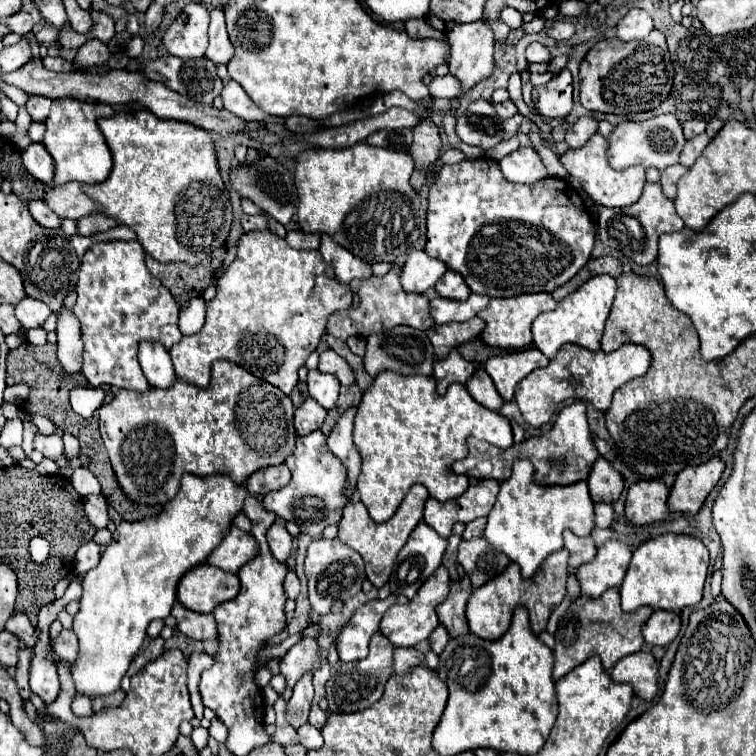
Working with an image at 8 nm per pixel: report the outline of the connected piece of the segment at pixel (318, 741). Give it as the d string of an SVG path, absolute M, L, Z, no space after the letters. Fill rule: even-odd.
M310 723L302 725L298 731L298 743L306 749L320 749L322 747L322 735L318 729L314 729Z

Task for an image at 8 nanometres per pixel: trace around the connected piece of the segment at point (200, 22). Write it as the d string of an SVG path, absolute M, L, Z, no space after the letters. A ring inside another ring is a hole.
M188 3L176 21L164 31L162 43L170 55L182 59L204 57L208 47L210 13L202 3Z

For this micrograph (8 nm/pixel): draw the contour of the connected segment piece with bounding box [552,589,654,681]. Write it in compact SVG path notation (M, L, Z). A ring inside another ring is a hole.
M610 589L598 597L598 601L586 601L586 597L578 597L560 619L558 629L554 633L556 647L554 647L554 671L552 679L558 681L574 667L584 663L586 659L598 655L602 659L602 667L610 671L622 657L636 653L644 647L644 637L640 627L650 617L654 609L638 609L634 613L622 613L620 609L620 595L618 589Z

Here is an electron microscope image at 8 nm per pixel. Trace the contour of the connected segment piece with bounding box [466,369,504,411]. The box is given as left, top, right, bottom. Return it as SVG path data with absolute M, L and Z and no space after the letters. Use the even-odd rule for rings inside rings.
M478 369L478 371L470 377L470 381L466 381L466 389L468 389L468 393L470 393L480 405L484 405L486 409L498 411L498 409L502 407L502 403L504 403L502 397L498 395L498 391L496 391L496 387L494 387L490 375L488 375L484 369Z

